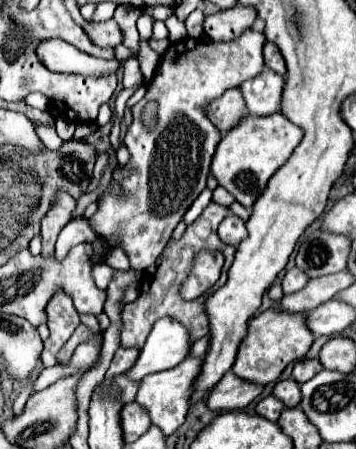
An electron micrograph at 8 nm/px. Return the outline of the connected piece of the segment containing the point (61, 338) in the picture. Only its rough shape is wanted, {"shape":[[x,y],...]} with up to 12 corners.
{"shape":[[65,291],[49,299],[49,339],[41,365],[57,365],[57,353],[79,325]]}

